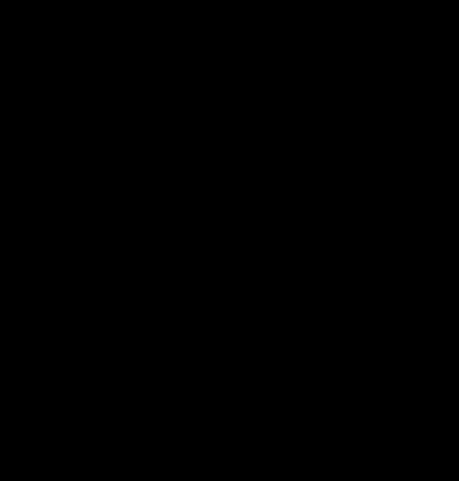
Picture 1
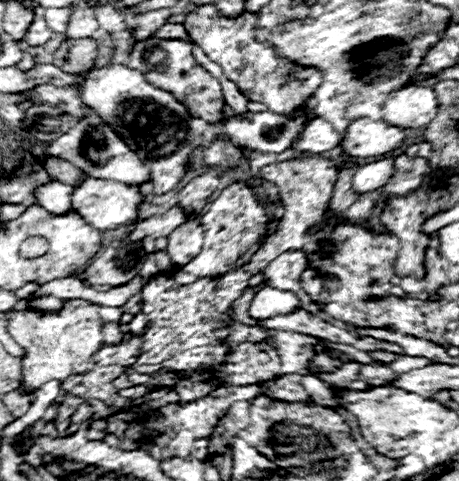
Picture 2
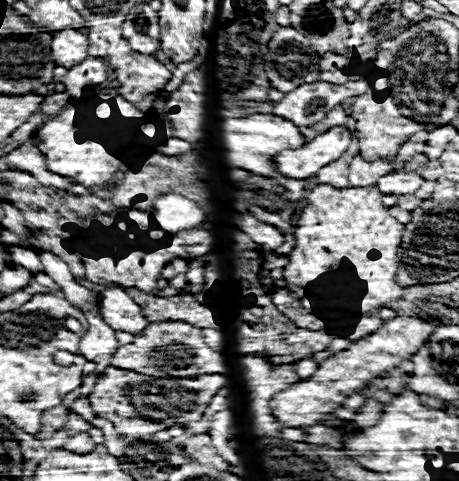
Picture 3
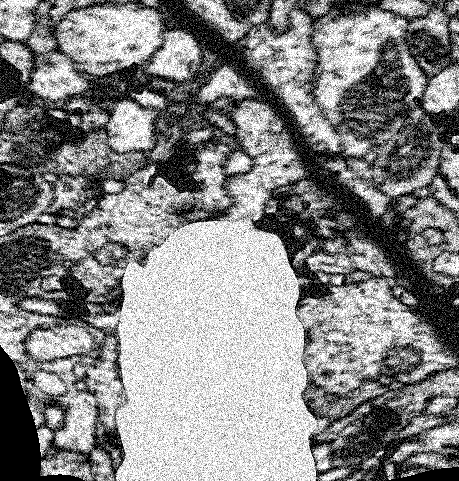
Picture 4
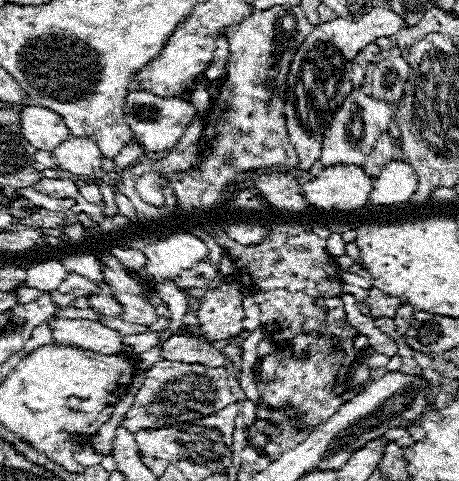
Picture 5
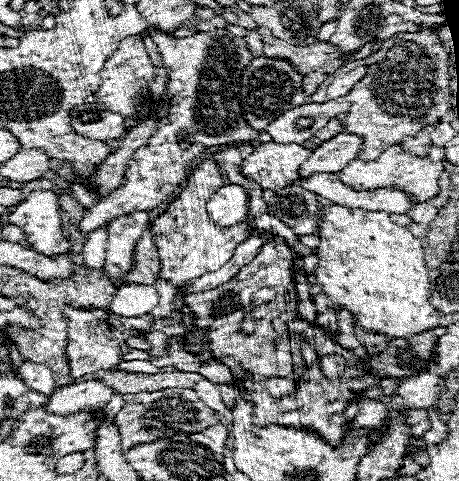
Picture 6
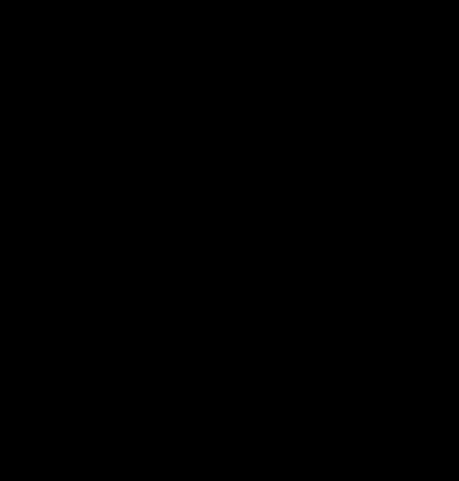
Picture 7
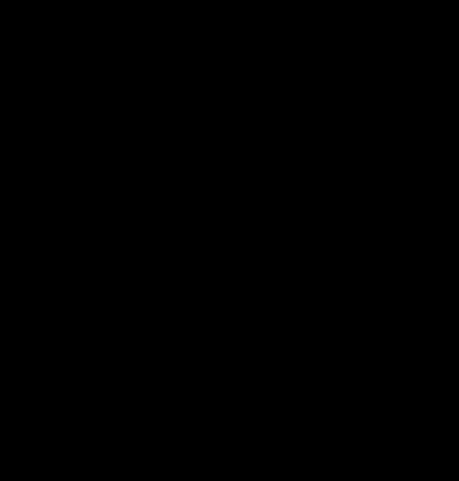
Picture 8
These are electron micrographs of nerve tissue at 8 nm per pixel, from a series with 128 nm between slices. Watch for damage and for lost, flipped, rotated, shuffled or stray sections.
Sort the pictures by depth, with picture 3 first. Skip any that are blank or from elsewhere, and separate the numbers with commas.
3, 6, 5, 2, 4

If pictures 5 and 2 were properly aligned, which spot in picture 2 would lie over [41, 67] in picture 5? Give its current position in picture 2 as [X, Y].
[399, 56]

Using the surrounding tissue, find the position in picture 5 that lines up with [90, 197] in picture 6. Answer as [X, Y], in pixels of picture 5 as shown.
[134, 211]

